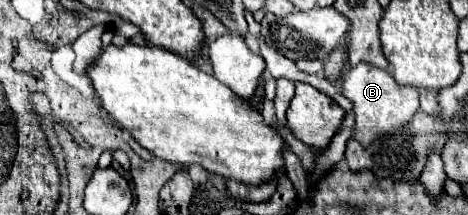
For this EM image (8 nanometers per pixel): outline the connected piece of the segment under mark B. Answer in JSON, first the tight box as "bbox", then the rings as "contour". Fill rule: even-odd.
{"bbox":[343,63,419,147],"contour":[[[359,63],[355,69],[343,75],[343,95],[353,103],[353,137],[363,147],[369,147],[375,139],[385,133],[403,131],[419,111],[419,91],[415,87],[397,85],[389,71],[377,69],[369,63]]]}

